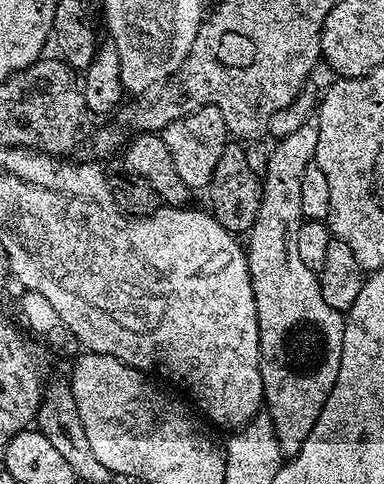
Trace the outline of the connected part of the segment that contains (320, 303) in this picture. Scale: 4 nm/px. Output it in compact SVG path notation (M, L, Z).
M315 122L303 124L294 134L275 141L271 145L266 170L262 177L264 193L254 226L246 233L246 255L250 282L254 290L254 302L258 314L258 338L260 339L260 373L264 391L263 407L272 420L278 446L285 457L291 458L302 450L302 442L314 430L330 390L338 378L338 362L342 360L342 334L345 317L330 307L322 298L320 277L298 258L298 226L304 220L302 214L302 174L306 166L316 159L318 150L318 126Z

